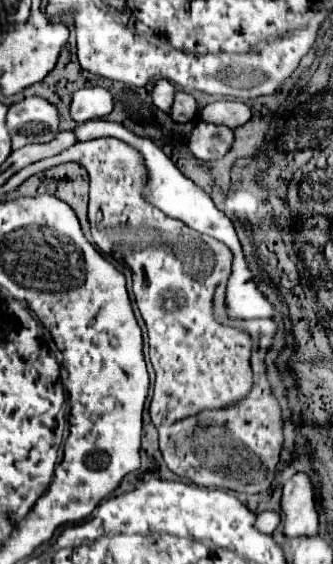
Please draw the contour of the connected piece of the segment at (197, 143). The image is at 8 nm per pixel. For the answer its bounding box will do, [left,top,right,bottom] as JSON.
[187,123,233,161]

